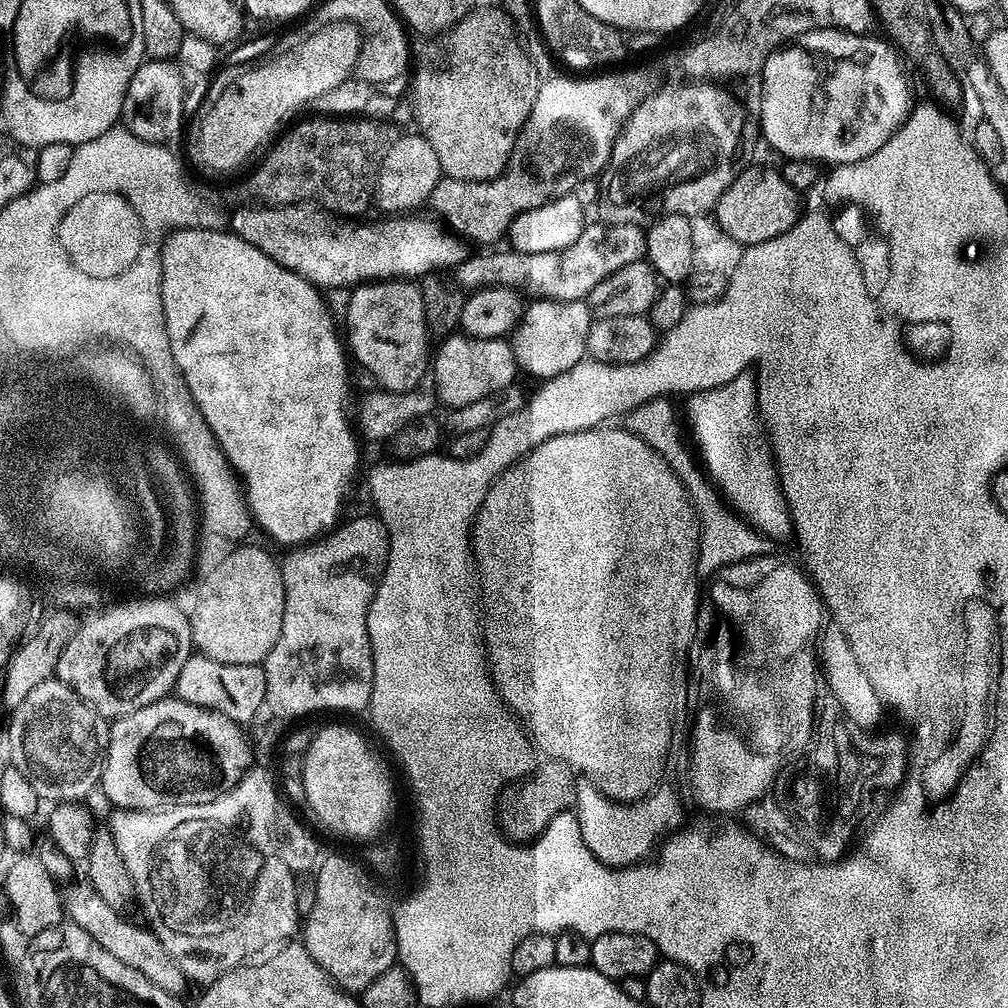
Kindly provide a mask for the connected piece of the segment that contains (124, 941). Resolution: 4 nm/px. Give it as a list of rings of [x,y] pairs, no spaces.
[[[76,884],[68,893],[65,891],[62,905],[67,919],[82,930],[86,930],[86,934],[90,934],[90,938],[94,938],[94,942],[98,942],[102,950],[110,950],[110,954],[114,954],[118,962],[126,962],[126,966],[138,970],[138,974],[146,974],[146,978],[150,978],[154,986],[162,986],[162,990],[173,994],[183,993],[186,981],[180,967],[169,958],[166,946],[162,946],[160,939],[147,927],[139,928],[134,921],[127,920],[127,915],[106,906],[106,902],[102,902],[102,898],[98,898],[91,887],[85,885],[83,888],[82,885]]]

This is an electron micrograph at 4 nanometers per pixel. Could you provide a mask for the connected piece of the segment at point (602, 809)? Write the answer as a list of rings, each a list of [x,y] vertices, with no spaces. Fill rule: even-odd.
[[[589,784],[576,787],[579,793],[575,816],[579,824],[579,834],[587,849],[596,860],[608,868],[622,869],[628,862],[646,854],[656,842],[658,834],[664,834],[678,820],[678,804],[670,792],[659,792],[643,803],[618,806],[608,798],[602,798]]]

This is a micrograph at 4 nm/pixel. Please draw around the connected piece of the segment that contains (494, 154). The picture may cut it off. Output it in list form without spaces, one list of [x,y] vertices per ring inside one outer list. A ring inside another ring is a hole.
[[[496,6],[495,8],[482,8],[469,12],[453,28],[443,33],[433,43],[437,44],[429,50],[428,57],[417,66],[416,77],[413,75],[410,80],[410,97],[412,96],[413,102],[416,103],[416,120],[420,123],[420,128],[418,128],[419,135],[425,136],[430,142],[430,146],[434,146],[434,154],[438,154],[440,171],[447,178],[458,178],[459,180],[492,180],[499,172],[502,172],[508,165],[508,159],[514,150],[518,134],[522,130],[522,126],[534,106],[534,98],[538,94],[542,83],[541,77],[536,77],[537,65],[528,56],[524,44],[518,39],[517,31],[507,13]]]

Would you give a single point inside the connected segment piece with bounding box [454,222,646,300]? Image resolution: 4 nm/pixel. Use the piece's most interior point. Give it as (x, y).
(602, 249)

